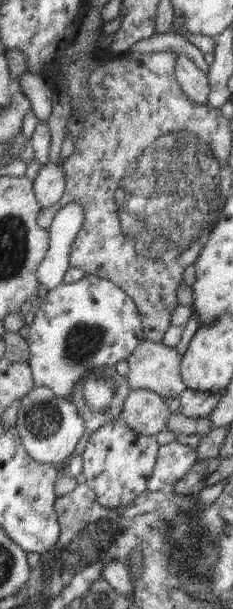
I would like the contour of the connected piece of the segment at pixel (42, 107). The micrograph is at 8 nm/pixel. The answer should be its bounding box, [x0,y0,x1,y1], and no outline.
[19,70,53,122]

